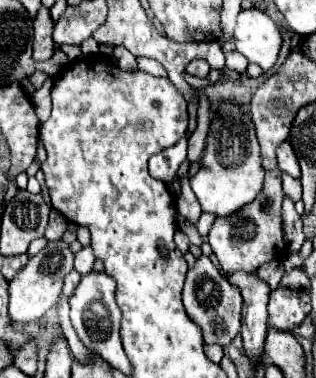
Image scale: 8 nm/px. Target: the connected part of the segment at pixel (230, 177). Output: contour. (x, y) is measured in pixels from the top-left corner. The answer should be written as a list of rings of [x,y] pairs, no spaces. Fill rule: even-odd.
[[[220,104],[214,110],[206,150],[202,158],[202,168],[190,178],[190,186],[202,206],[202,212],[216,216],[228,216],[248,202],[252,202],[262,190],[264,170],[260,164],[260,146],[256,140],[254,124],[248,114],[244,114],[236,104]]]

